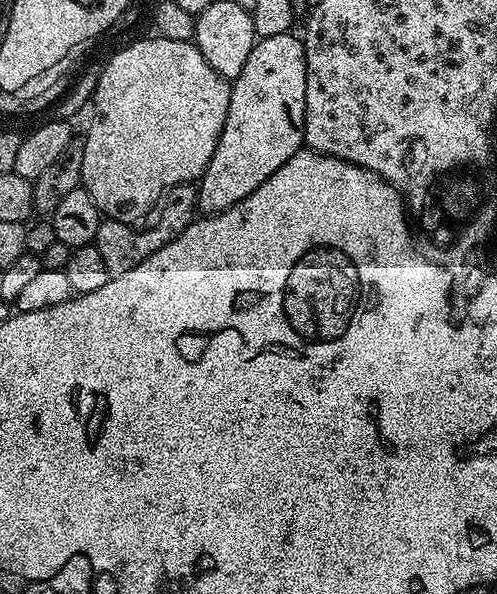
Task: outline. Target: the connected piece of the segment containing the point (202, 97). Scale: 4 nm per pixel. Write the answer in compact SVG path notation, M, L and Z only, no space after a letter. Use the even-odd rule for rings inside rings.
M159 36L152 38L140 38L137 42L132 42L129 46L124 46L105 66L99 71L100 79L97 82L96 93L94 95L94 105L96 104L96 119L92 122L88 134L83 135L84 151L82 152L82 176L80 181L83 189L90 192L90 196L96 202L104 218L113 218L119 222L136 224L143 214L148 214L152 210L152 205L156 202L156 197L160 193L171 191L173 186L183 186L195 183L204 174L204 169L210 164L214 156L214 148L218 148L218 140L224 131L226 124L226 112L230 108L230 96L232 87L229 79L223 78L210 64L206 64L206 56L196 47L195 41L183 42L182 40L166 40Z

